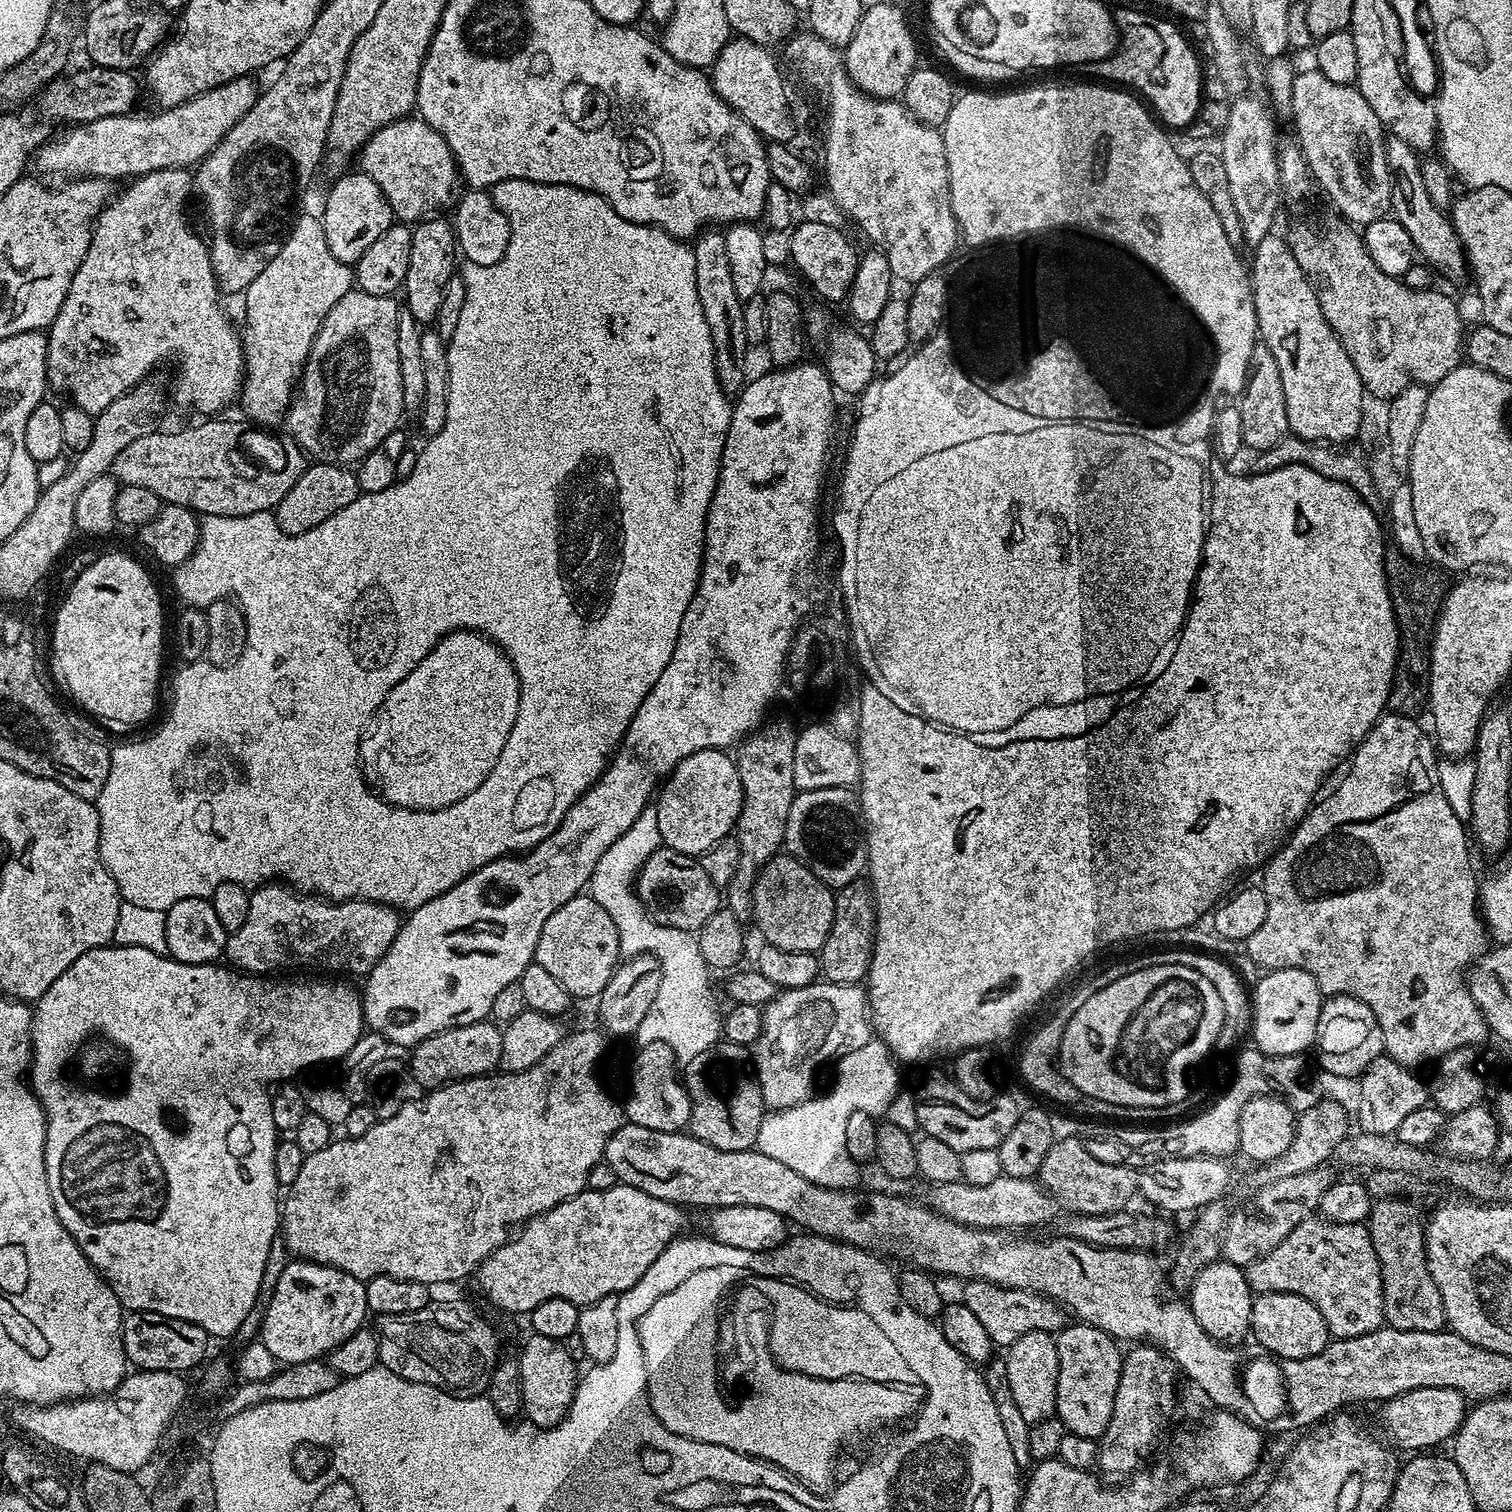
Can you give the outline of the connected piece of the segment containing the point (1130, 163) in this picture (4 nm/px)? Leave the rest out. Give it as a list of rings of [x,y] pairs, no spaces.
[[[1072,84],[1069,88],[1024,88],[1021,92],[968,92],[965,96],[964,93],[957,95],[950,110],[950,118],[946,118],[942,126],[942,135],[946,146],[950,202],[959,235],[963,243],[965,240],[966,243],[972,244],[971,246],[987,246],[995,244],[996,241],[1011,241],[1027,237],[1029,234],[1043,234],[1047,224],[1056,224],[1055,236],[1076,236],[1076,240],[1092,240],[1092,244],[1104,244],[1104,248],[1112,248],[1112,252],[1128,256],[1132,264],[1140,264],[1140,268],[1144,268],[1144,272],[1148,272],[1148,276],[1152,276],[1152,280],[1156,280],[1156,284],[1164,288],[1164,296],[1168,296],[1172,304],[1176,304],[1176,300],[1187,298],[1192,303],[1192,308],[1196,308],[1196,312],[1200,312],[1200,316],[1208,320],[1208,328],[1212,328],[1212,332],[1216,332],[1216,340],[1220,340],[1220,368],[1216,368],[1214,386],[1222,389],[1229,398],[1235,397],[1244,391],[1244,383],[1248,380],[1250,354],[1258,343],[1254,294],[1245,261],[1243,264],[1239,256],[1241,253],[1234,246],[1230,246],[1230,238],[1226,238],[1226,230],[1222,230],[1222,222],[1218,222],[1214,206],[1206,202],[1206,194],[1202,194],[1194,178],[1190,178],[1188,160],[1180,157],[1179,150],[1172,145],[1171,138],[1167,136],[1169,133],[1157,123],[1153,113],[1131,91],[1096,84]]]

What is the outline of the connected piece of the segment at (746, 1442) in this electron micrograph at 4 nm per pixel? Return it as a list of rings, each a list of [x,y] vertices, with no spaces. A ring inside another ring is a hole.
[[[706,1268],[690,1274],[678,1290],[670,1290],[670,1294],[662,1294],[636,1326],[636,1335],[640,1337],[644,1365],[648,1375],[648,1403],[652,1412],[674,1434],[682,1438],[690,1438],[698,1442],[706,1442],[714,1446],[726,1446],[735,1452],[754,1456],[763,1460],[817,1494],[824,1494],[833,1487],[832,1475],[836,1472],[836,1455],[847,1436],[856,1436],[859,1432],[868,1432],[871,1428],[880,1428],[883,1424],[896,1424],[899,1420],[907,1421],[915,1417],[921,1403],[922,1392],[916,1386],[891,1385],[870,1382],[869,1380],[850,1379],[816,1379],[802,1375],[798,1378],[798,1386],[794,1392],[776,1392],[776,1412],[748,1412],[724,1414],[719,1406],[727,1399],[720,1392],[720,1351],[719,1339],[722,1321],[720,1321],[720,1303],[724,1295],[733,1287],[733,1269]],[[888,1396],[892,1396],[893,1404],[888,1408]]]

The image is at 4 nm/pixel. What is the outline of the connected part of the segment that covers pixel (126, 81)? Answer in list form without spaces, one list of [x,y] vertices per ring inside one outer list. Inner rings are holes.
[[[87,66],[73,76],[61,74],[40,91],[38,105],[48,120],[66,120],[68,124],[89,124],[100,116],[127,116],[133,111],[140,88],[131,71]]]

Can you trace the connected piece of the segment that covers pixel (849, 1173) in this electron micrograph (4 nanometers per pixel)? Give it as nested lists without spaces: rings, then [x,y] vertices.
[[[830,1087],[823,1096],[816,1094],[798,1106],[781,1108],[765,1115],[758,1130],[755,1151],[778,1158],[778,1162],[802,1174],[802,1178],[810,1178],[812,1184],[845,1190],[859,1185],[856,1183],[860,1180],[861,1169],[856,1161],[851,1157],[844,1160],[844,1156],[836,1156],[836,1092]]]

